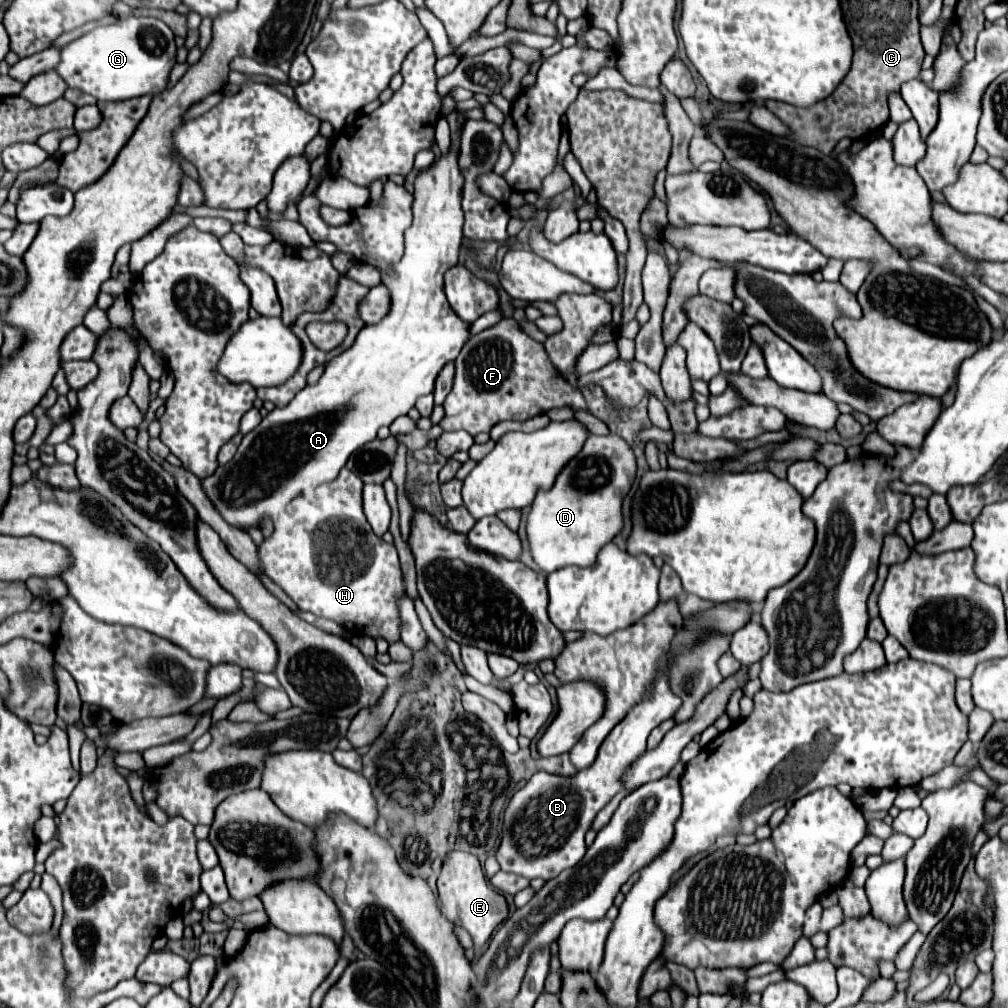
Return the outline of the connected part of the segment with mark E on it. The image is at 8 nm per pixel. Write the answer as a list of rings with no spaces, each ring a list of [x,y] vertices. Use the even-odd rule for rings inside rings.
[[[450,852],[444,860],[442,872],[438,876],[438,894],[440,894],[440,910],[446,918],[452,920],[452,908],[456,908],[456,920],[462,928],[466,928],[472,936],[474,948],[480,950],[490,940],[496,926],[500,926],[508,918],[508,904],[504,896],[494,890],[494,886],[486,880],[482,866],[474,854],[468,852]]]

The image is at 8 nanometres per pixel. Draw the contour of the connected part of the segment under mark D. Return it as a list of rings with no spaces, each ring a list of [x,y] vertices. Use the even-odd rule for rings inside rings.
[[[590,434],[584,448],[560,470],[550,490],[540,490],[526,520],[530,554],[544,574],[564,566],[592,566],[602,546],[622,530],[622,500],[636,478],[634,452],[616,434]]]

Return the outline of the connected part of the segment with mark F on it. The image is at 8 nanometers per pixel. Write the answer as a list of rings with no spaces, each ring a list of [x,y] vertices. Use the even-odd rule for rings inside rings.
[[[512,318],[500,320],[484,332],[470,336],[454,364],[454,386],[444,400],[444,418],[440,420],[440,428],[446,432],[466,430],[476,436],[481,432],[489,433],[490,428],[502,420],[524,422],[552,408],[588,412],[584,394],[568,384],[568,380],[552,366],[546,348],[524,334]]]

